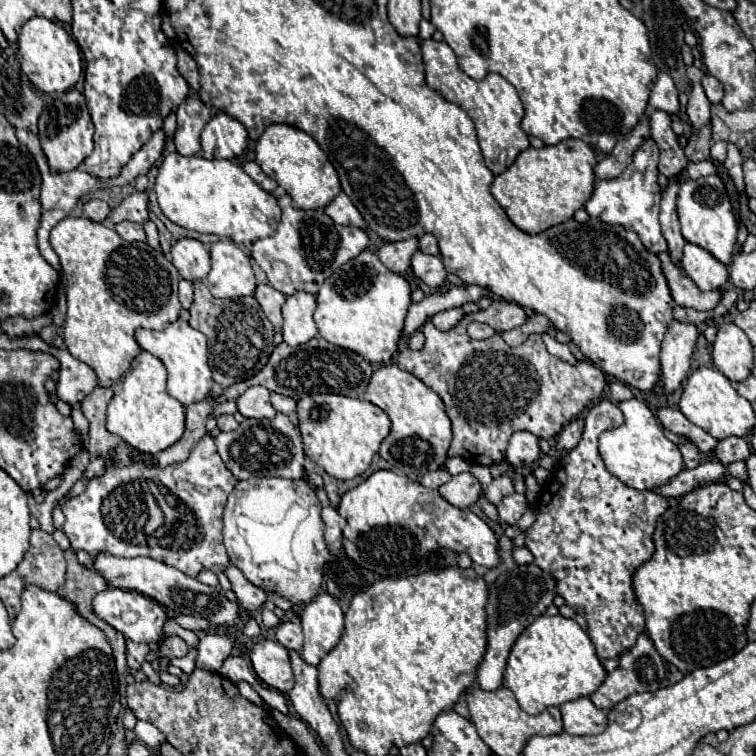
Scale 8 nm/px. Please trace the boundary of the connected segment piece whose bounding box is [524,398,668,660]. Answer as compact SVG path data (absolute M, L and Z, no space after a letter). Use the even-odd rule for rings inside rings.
M608 398L588 410L584 434L578 446L562 456L546 484L536 522L526 530L528 538L524 544L534 554L534 564L554 576L558 582L556 592L566 604L586 618L588 636L600 660L618 658L646 630L644 612L632 588L632 576L652 556L652 532L668 508L668 498L652 492L636 492L606 470L598 454L598 436L604 430L618 428L622 422L624 416L618 404ZM582 480L596 480L600 494L584 498L580 494Z

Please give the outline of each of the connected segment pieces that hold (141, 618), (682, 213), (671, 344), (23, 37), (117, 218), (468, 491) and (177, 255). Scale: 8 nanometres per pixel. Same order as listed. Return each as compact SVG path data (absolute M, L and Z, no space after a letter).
M106 588L104 592L100 592L94 598L94 612L106 620L110 626L114 626L118 632L122 632L126 638L134 640L134 642L146 642L146 644L158 644L162 642L166 636L162 632L168 614L164 610L164 606L160 606L156 600L140 594L140 592L132 592L132 590L120 590L120 588Z
M716 174L698 178L698 180L686 180L682 184L682 188L678 192L678 218L680 218L680 226L682 226L682 236L688 242L708 250L724 266L728 266L732 262L738 222L732 212L732 204L726 194L726 188Z
M674 320L672 326L668 328L660 354L662 362L660 380L664 394L672 394L676 388L680 388L682 380L688 376L696 338L698 338L698 328L694 324L682 324Z
M30 18L18 36L18 56L22 72L42 92L66 92L76 86L82 74L80 48L74 38L56 22L48 18Z
M134 192L130 194L118 208L112 210L108 222L110 224L118 224L118 222L146 222L148 220L148 194L146 192Z
M458 474L458 476L452 476L450 482L442 484L438 492L452 506L466 510L470 504L478 500L478 496L482 494L482 486L472 474Z
M180 238L172 246L172 264L186 280L204 280L210 272L208 248L194 238Z

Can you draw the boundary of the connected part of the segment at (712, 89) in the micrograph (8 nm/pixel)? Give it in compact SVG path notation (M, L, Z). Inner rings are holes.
M704 74L702 80L700 80L700 84L702 84L702 88L704 88L704 92L706 92L706 96L708 96L708 100L712 104L718 104L722 100L724 90L722 90L722 84L720 84L718 78L714 78L710 74Z

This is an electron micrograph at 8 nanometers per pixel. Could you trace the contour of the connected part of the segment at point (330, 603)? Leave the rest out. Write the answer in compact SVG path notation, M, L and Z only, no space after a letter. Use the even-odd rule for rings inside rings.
M320 592L300 614L304 630L302 660L318 666L320 660L338 644L344 632L344 614L338 602L328 594Z

